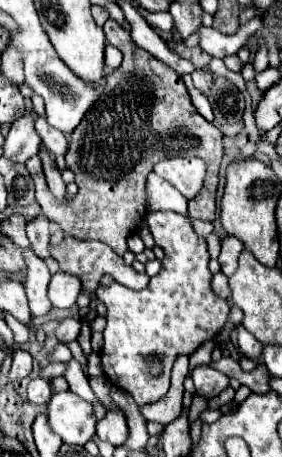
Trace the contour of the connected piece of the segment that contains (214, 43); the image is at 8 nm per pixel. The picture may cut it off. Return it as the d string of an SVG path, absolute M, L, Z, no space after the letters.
M247 24L241 26L235 36L221 36L221 32L215 32L215 28L199 26L199 48L215 58L235 54L239 48L247 44L247 40L249 40Z

